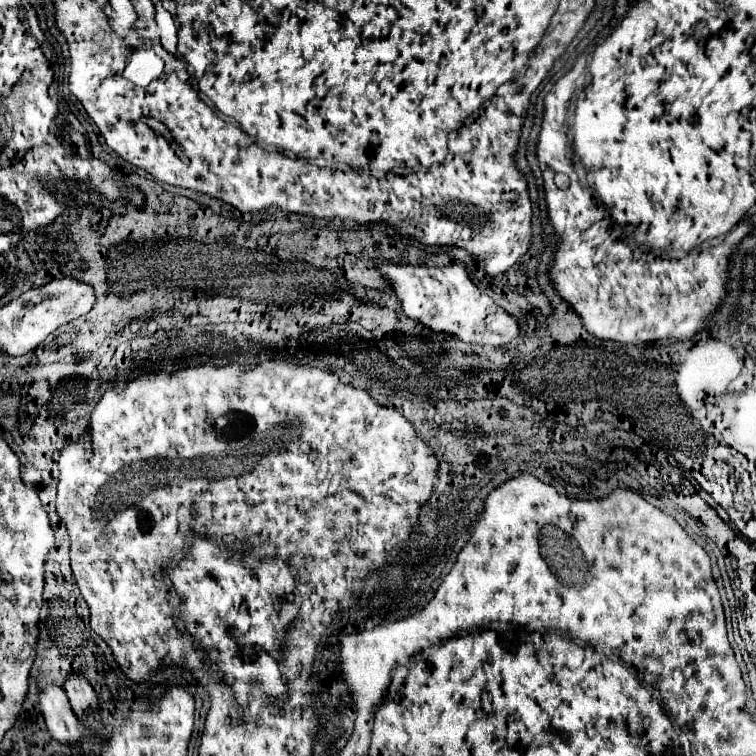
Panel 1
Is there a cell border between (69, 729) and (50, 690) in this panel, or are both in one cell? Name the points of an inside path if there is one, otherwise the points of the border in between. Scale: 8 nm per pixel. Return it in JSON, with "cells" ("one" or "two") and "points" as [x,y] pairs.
{"cells":"one","points":[[70,725]]}

